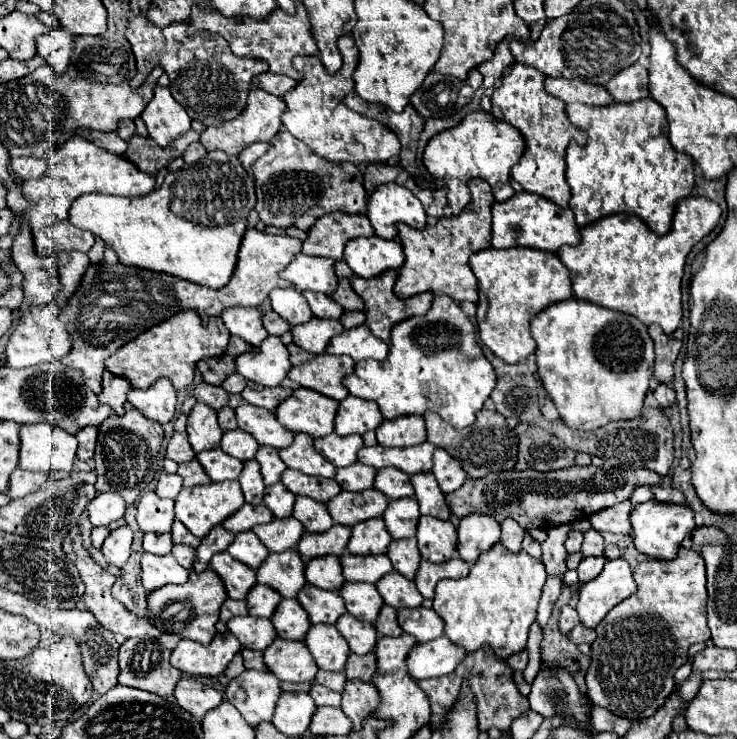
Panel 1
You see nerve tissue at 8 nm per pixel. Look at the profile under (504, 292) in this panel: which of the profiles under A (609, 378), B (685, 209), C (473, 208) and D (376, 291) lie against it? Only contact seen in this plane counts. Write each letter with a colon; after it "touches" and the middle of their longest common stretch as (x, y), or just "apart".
A: touches (538, 313)
B: touches (567, 271)
C: touches (473, 272)
D: apart

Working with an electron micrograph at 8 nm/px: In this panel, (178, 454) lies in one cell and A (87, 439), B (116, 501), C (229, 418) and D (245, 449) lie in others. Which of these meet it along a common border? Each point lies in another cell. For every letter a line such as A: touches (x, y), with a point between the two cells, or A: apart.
A: apart
B: apart
C: apart
D: apart

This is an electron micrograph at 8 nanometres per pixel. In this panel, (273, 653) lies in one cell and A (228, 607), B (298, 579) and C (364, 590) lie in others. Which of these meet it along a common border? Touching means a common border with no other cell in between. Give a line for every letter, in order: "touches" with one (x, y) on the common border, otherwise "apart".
A: apart
B: apart
C: apart

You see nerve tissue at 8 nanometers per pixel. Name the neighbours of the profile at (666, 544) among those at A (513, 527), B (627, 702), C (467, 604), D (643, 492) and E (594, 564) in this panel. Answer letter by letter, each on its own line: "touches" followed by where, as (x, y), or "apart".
A: apart
B: touches (667, 559)
C: apart
D: touches (641, 502)
E: apart

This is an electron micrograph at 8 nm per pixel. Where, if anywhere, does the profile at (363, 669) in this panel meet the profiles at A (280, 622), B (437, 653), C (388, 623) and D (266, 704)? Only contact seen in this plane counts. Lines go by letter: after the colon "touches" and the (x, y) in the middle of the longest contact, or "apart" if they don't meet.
A: apart
B: apart
C: apart
D: apart

